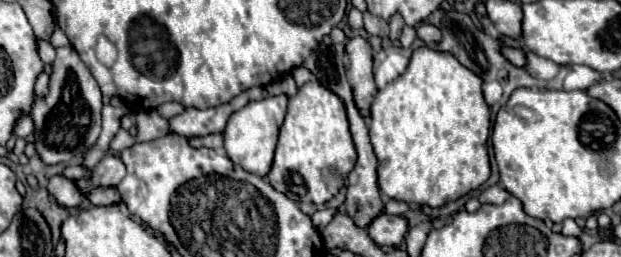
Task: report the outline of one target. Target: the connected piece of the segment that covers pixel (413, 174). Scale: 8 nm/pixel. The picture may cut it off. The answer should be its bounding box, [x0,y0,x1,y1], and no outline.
[370,46,491,206]

